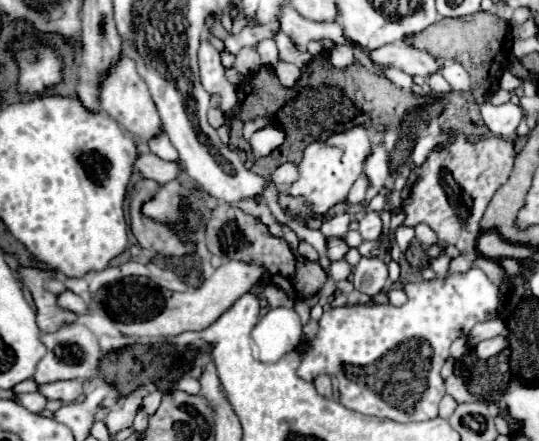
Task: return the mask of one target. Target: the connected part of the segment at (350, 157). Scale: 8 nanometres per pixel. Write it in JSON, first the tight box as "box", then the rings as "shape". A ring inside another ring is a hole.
{"box":[290,127,370,215],"shape":[[[354,127],[344,133],[332,135],[328,141],[314,141],[304,149],[298,165],[298,181],[292,183],[290,195],[304,197],[312,215],[324,215],[330,207],[344,203],[350,187],[362,173],[366,155],[370,153],[370,133],[364,127]]]}

